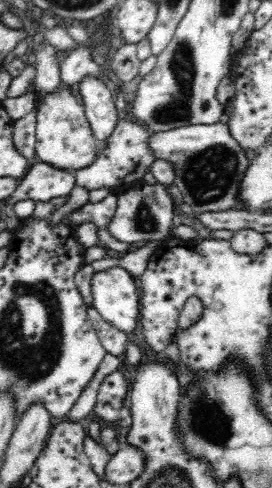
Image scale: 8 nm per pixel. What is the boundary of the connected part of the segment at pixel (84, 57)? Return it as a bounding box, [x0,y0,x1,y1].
[60,45,107,88]

